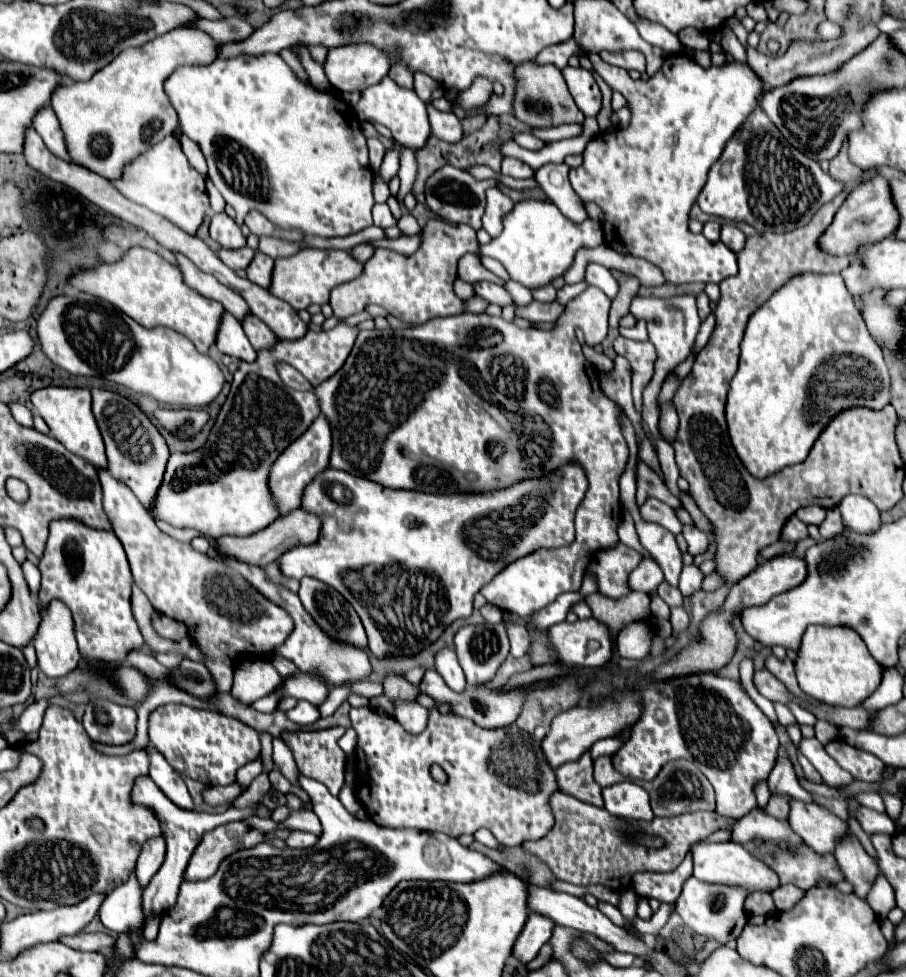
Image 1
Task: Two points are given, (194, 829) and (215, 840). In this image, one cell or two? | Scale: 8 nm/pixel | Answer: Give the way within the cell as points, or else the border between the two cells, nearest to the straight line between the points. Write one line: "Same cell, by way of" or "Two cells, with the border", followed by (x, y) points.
Two cells, with the border (184, 881), (187, 864), (203, 836), (223, 824), (243, 821)

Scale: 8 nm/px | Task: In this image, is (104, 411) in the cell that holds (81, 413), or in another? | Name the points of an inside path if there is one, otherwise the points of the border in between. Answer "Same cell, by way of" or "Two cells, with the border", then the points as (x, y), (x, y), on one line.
Two cells, with the border (90, 389), (92, 394), (92, 411), (106, 448), (106, 467)

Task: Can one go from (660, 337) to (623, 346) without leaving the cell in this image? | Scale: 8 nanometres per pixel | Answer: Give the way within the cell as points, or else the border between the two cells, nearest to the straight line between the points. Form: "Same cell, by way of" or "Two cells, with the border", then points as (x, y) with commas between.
Two cells, with the border (641, 413), (643, 407), (642, 393), (648, 383), (653, 382), (654, 363), (656, 360), (655, 347), (649, 341)

